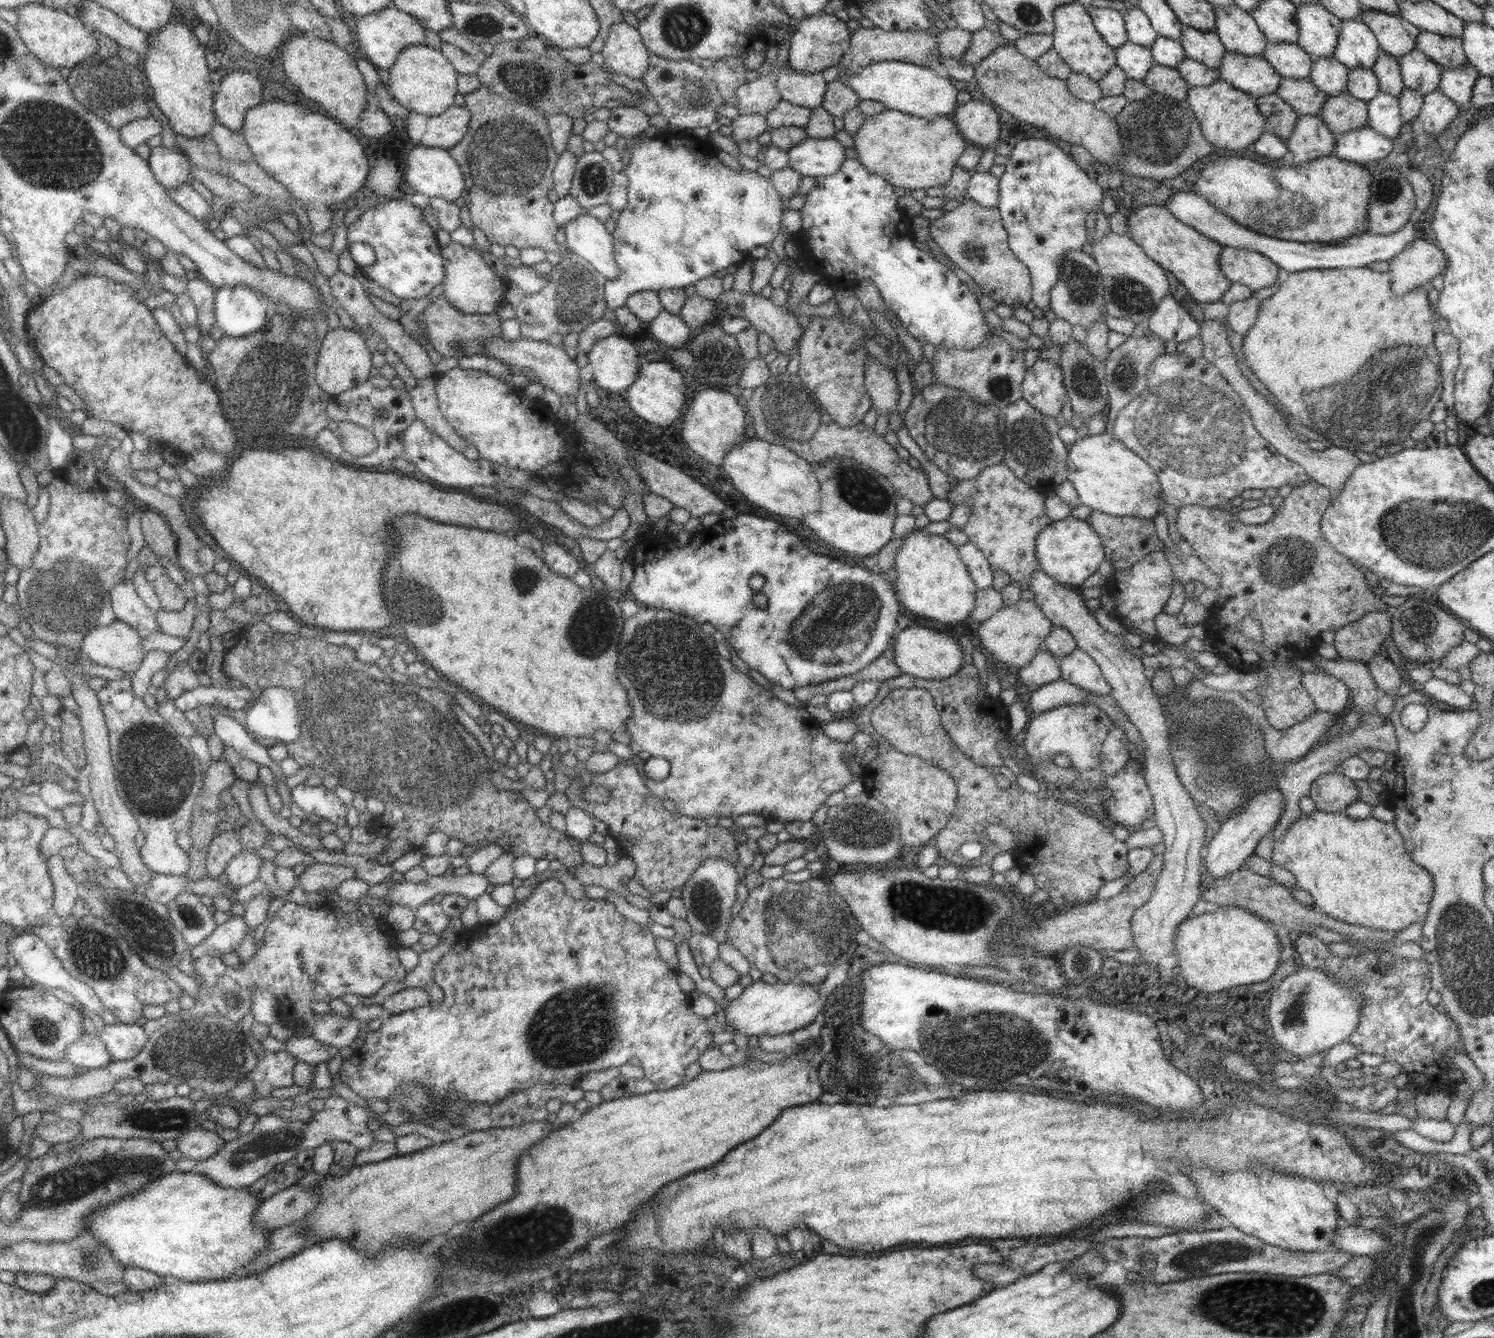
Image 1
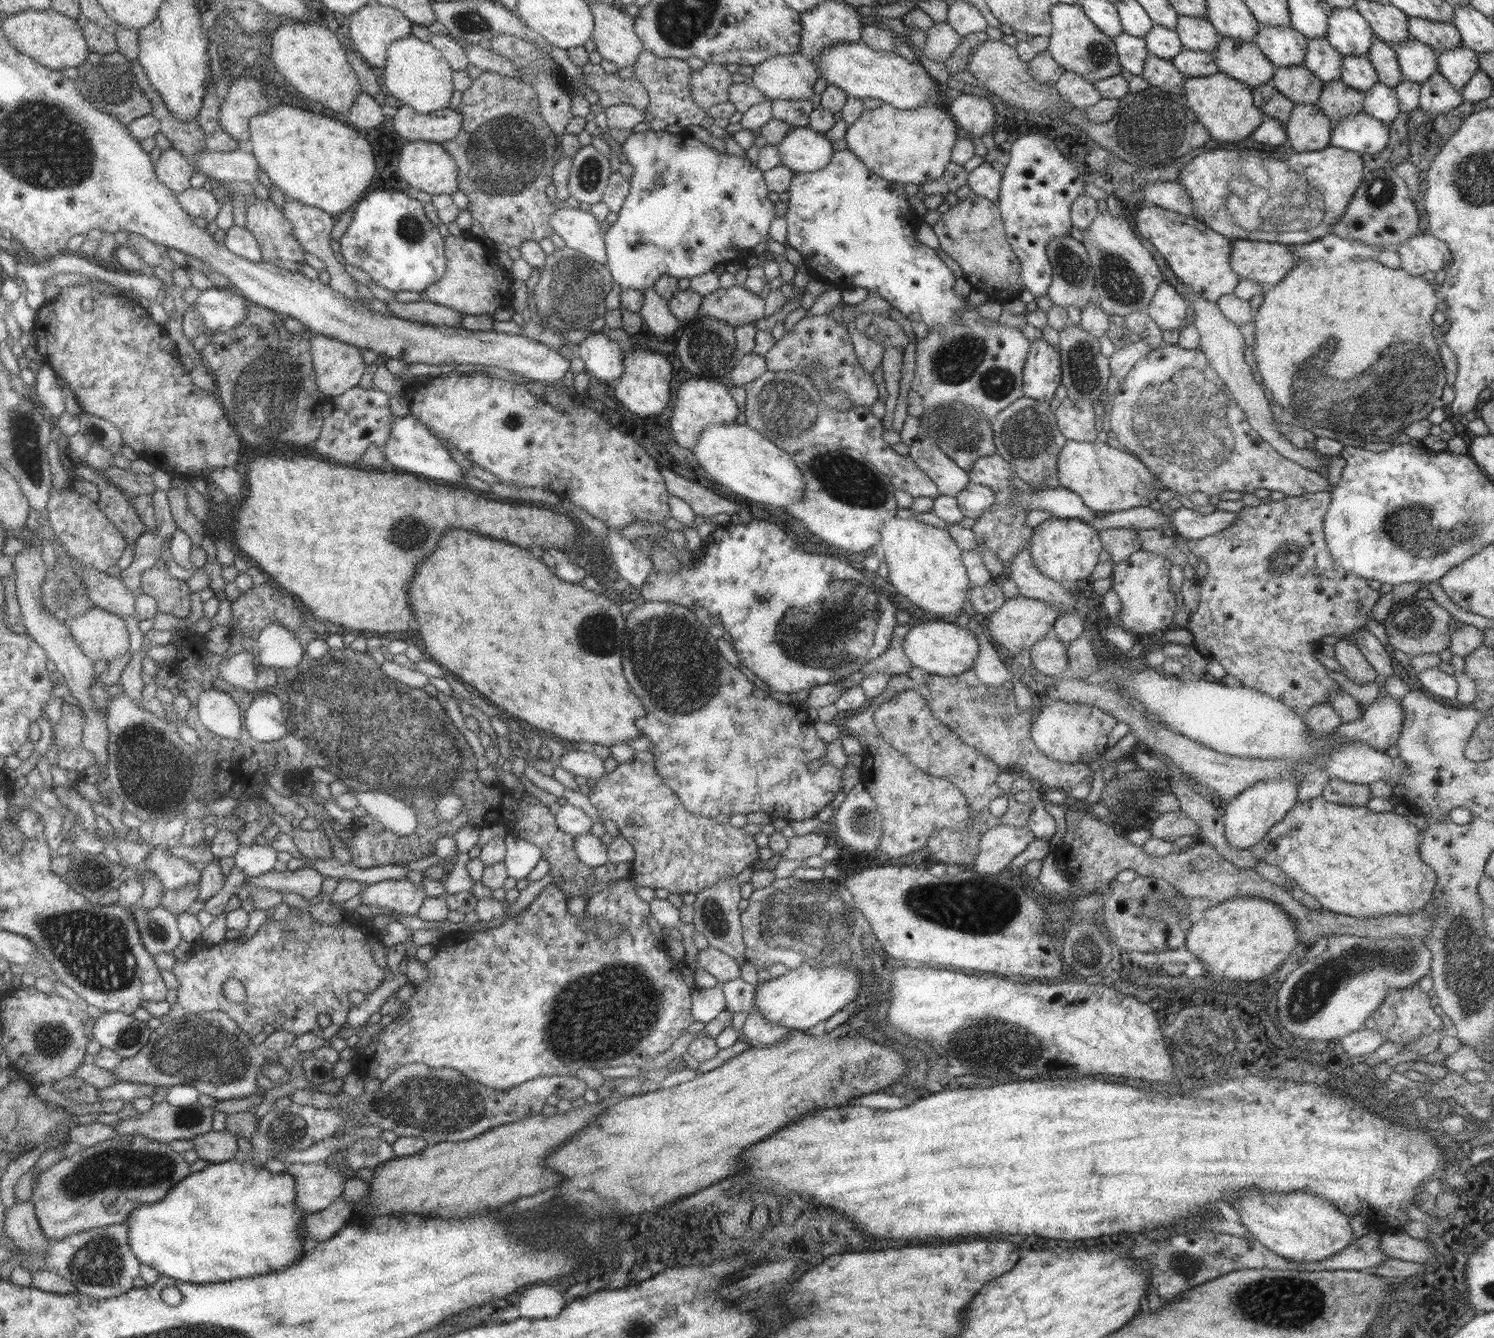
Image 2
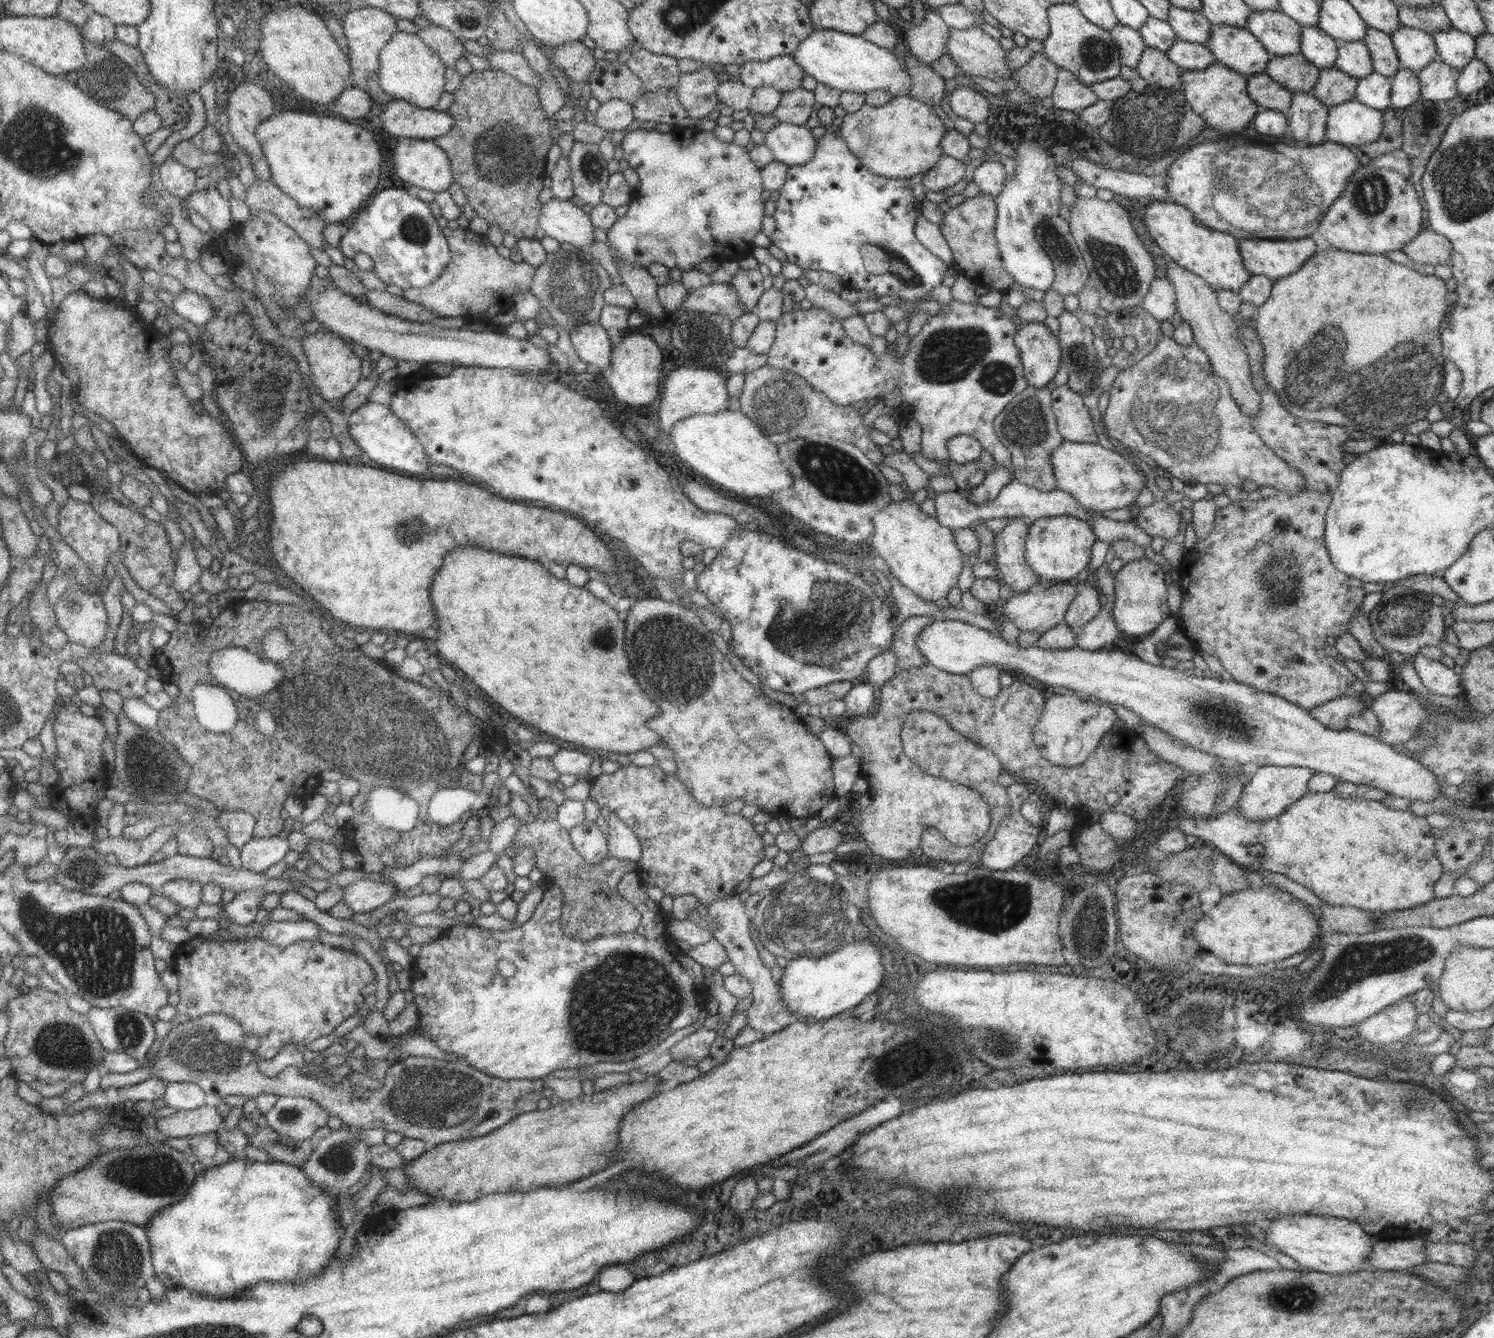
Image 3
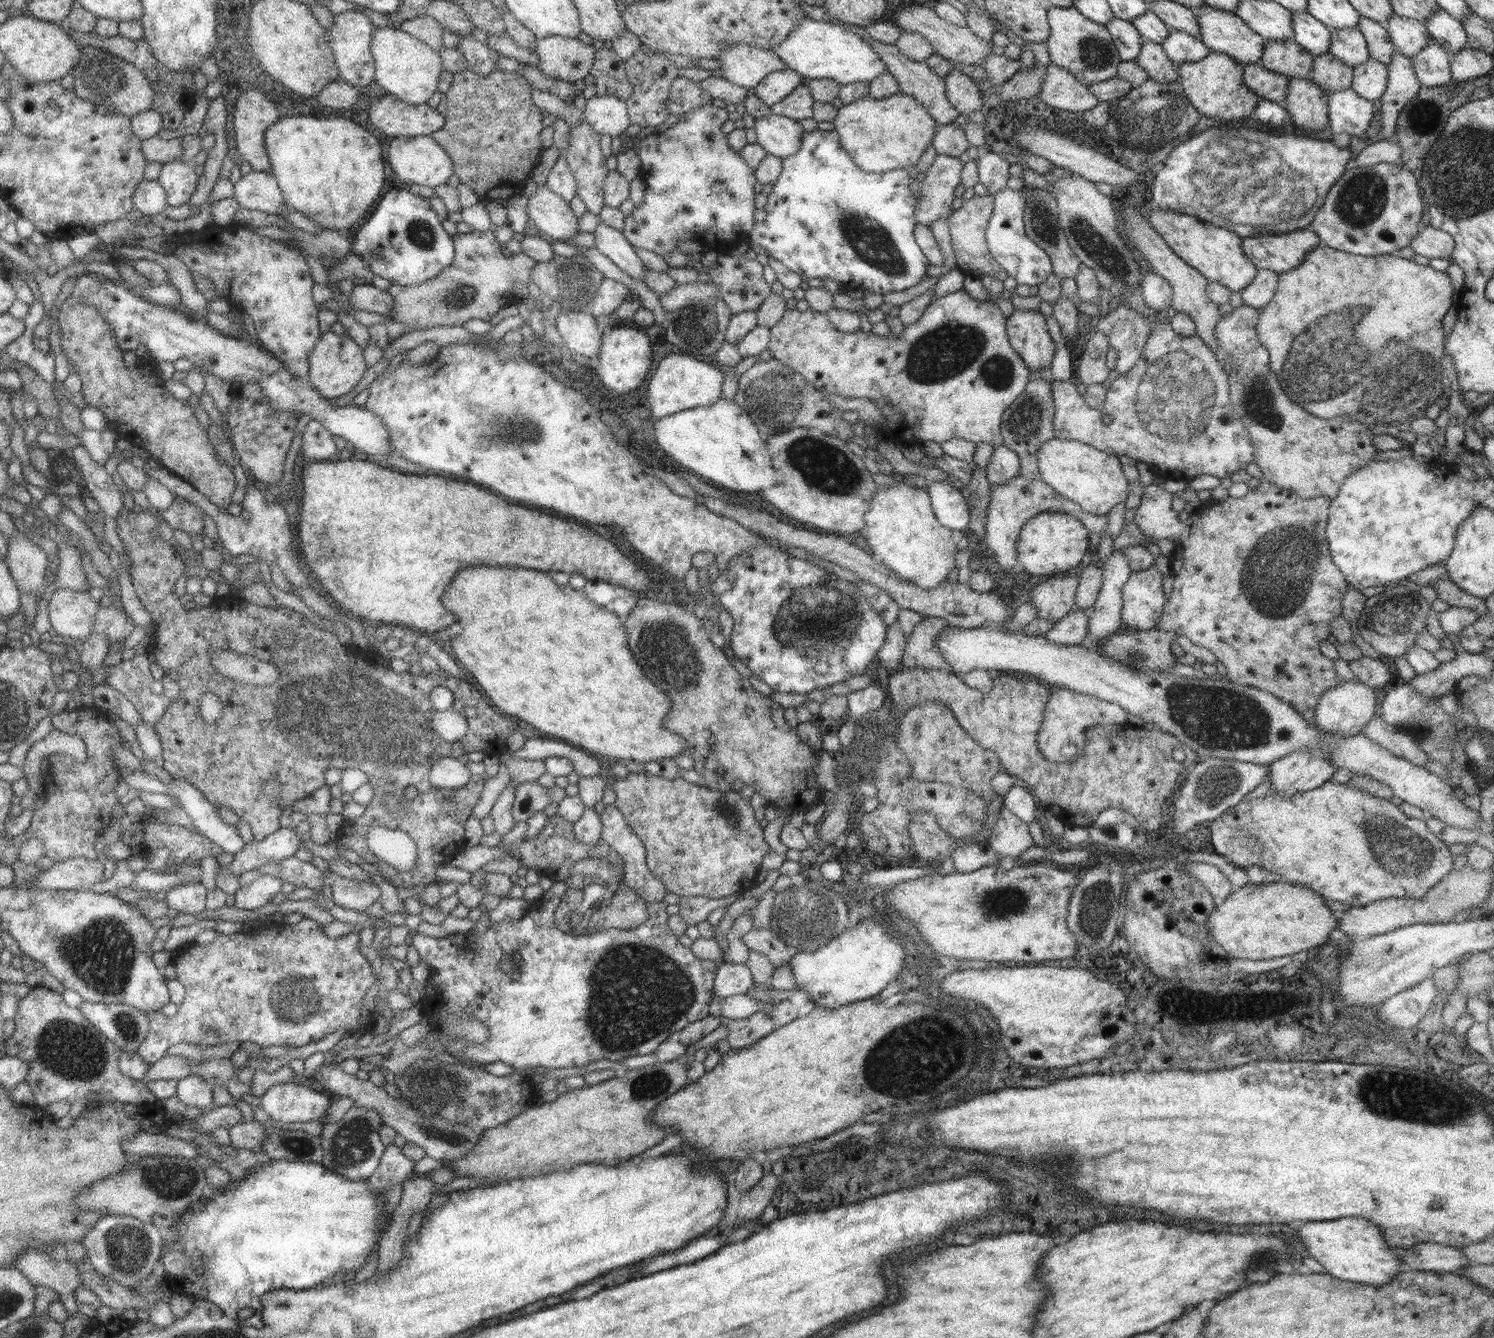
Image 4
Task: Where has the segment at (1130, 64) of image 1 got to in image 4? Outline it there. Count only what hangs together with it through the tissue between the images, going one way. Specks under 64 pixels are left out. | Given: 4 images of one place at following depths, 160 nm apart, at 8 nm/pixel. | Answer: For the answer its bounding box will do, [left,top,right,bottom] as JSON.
[1105,18,1142,62]

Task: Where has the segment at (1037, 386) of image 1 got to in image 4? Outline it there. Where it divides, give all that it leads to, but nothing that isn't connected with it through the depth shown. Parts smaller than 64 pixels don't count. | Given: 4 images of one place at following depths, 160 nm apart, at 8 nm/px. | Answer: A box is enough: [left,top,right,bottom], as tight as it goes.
[1006,308,1054,373]

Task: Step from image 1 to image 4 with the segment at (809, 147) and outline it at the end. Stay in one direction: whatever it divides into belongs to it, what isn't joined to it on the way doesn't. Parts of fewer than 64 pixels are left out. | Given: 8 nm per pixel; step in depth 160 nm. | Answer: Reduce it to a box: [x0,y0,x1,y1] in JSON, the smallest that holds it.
[753,114,804,160]

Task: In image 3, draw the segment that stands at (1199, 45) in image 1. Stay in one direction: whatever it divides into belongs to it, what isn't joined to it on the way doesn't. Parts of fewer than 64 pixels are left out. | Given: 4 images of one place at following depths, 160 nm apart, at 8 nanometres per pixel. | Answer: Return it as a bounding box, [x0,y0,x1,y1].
[1165,6,1212,45]

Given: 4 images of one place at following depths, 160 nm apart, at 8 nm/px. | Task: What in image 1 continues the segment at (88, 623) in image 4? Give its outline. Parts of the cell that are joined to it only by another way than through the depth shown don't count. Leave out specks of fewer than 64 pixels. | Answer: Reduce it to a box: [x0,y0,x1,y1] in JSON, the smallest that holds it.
[81,619,144,674]

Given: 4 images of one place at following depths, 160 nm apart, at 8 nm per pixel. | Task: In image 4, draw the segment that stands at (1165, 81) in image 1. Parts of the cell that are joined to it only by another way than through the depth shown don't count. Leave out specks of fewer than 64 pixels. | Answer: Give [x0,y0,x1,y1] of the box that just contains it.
[1134,41,1178,81]

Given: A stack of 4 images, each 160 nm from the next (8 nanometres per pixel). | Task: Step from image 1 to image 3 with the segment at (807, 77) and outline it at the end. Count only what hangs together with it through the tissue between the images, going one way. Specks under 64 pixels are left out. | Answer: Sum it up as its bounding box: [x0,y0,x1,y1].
[734,55,803,92]

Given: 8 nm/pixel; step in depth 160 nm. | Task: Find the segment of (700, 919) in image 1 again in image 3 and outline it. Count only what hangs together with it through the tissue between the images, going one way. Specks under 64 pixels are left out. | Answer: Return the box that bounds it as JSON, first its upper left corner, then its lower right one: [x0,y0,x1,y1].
[701,895,795,1036]

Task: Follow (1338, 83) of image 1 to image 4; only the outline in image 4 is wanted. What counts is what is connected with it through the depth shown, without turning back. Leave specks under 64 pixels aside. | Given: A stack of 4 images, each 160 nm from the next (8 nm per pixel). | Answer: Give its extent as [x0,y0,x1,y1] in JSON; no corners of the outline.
[1291,13,1331,56]

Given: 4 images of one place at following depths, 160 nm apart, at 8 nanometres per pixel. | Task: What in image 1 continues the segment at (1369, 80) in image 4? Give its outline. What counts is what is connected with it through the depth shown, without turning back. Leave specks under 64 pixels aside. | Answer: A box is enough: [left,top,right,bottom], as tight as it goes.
[1367,93,1404,138]

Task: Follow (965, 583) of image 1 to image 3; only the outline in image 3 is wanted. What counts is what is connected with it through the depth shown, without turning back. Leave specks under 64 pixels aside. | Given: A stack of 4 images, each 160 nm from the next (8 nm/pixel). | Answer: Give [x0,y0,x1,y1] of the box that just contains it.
[870,498,962,602]

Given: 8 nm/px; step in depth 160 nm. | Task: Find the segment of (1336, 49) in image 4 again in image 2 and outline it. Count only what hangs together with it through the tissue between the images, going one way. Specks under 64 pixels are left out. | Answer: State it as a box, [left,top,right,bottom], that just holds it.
[1339,54,1378,93]

